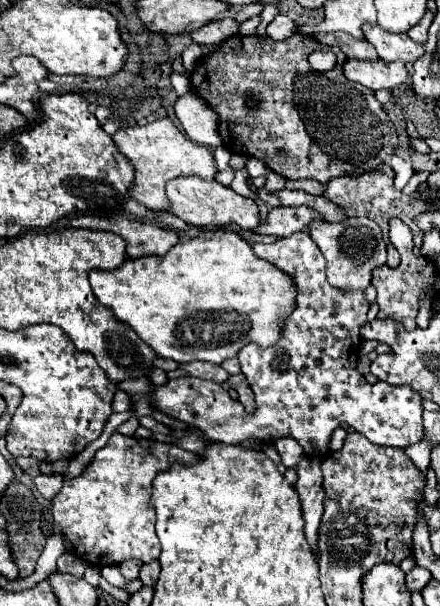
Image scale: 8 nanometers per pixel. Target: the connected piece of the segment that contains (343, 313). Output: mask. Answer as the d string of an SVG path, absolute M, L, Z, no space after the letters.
M297 232L273 244L253 244L253 252L289 274L297 288L295 310L285 318L279 342L269 348L249 342L239 350L241 372L255 394L255 414L247 414L241 402L235 402L221 384L193 376L153 386L151 406L203 432L207 440L241 444L243 440L275 442L289 436L303 446L307 456L321 460L329 452L331 432L345 424L377 445L405 448L419 442L423 438L421 394L409 390L409 386L369 384L357 370L359 330L367 322L369 310L365 292L341 294L341 290L329 286L325 280L325 258L307 232Z

